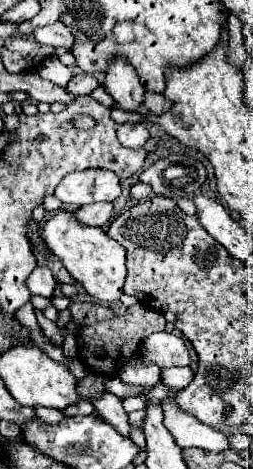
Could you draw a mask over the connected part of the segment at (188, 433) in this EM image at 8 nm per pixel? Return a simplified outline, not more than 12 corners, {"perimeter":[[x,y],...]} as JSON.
{"perimeter":[[164,401],[170,433],[180,447],[232,449],[228,437]]}

